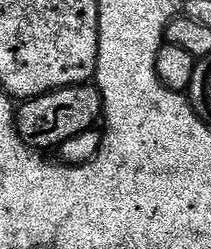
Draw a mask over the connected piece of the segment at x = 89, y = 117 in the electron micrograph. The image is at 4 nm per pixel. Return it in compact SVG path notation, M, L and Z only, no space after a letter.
M91 83L77 84L75 88L60 88L56 92L47 92L34 97L33 100L23 101L16 108L16 129L29 148L56 150L62 142L66 142L66 138L74 138L97 127L103 110L104 99L100 96L99 88Z

